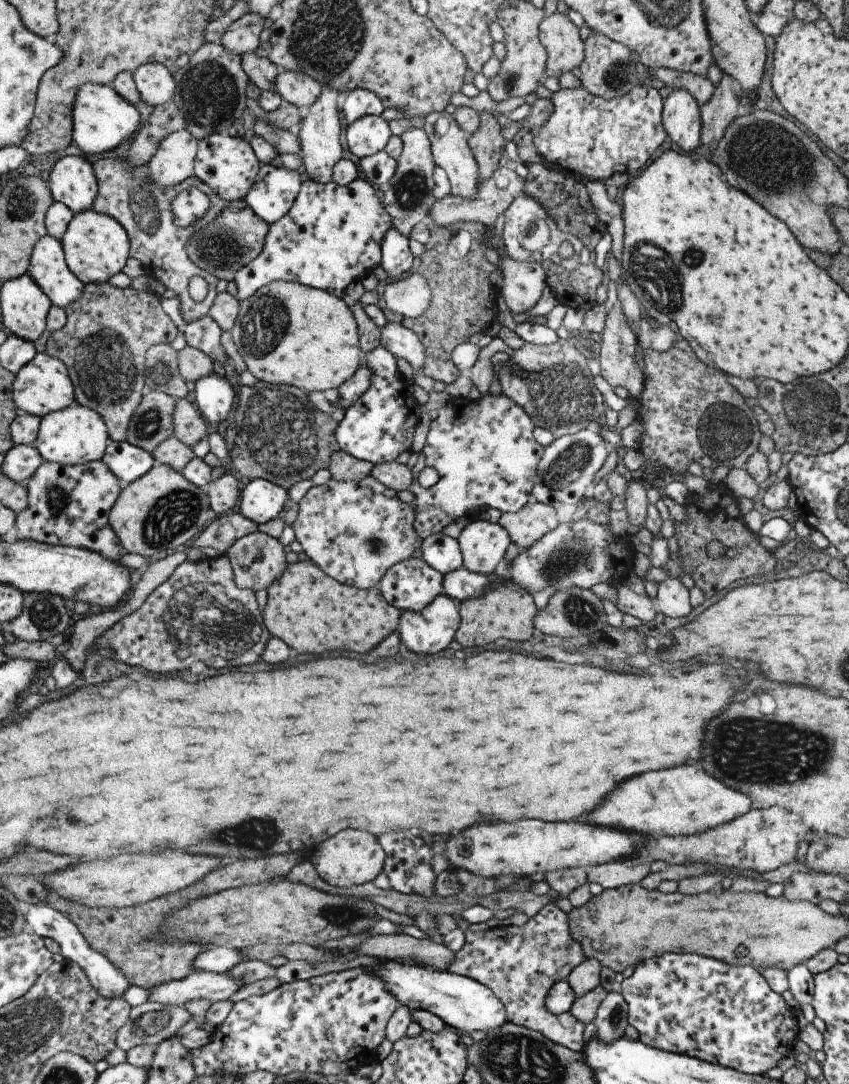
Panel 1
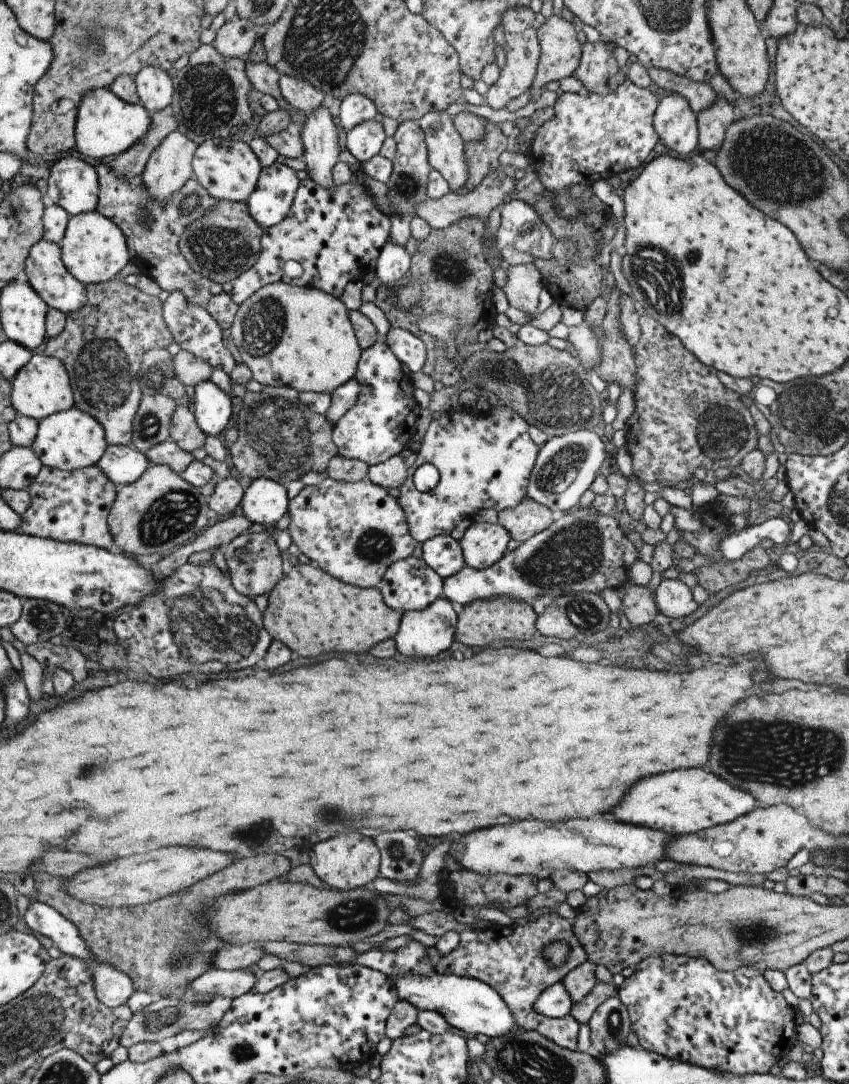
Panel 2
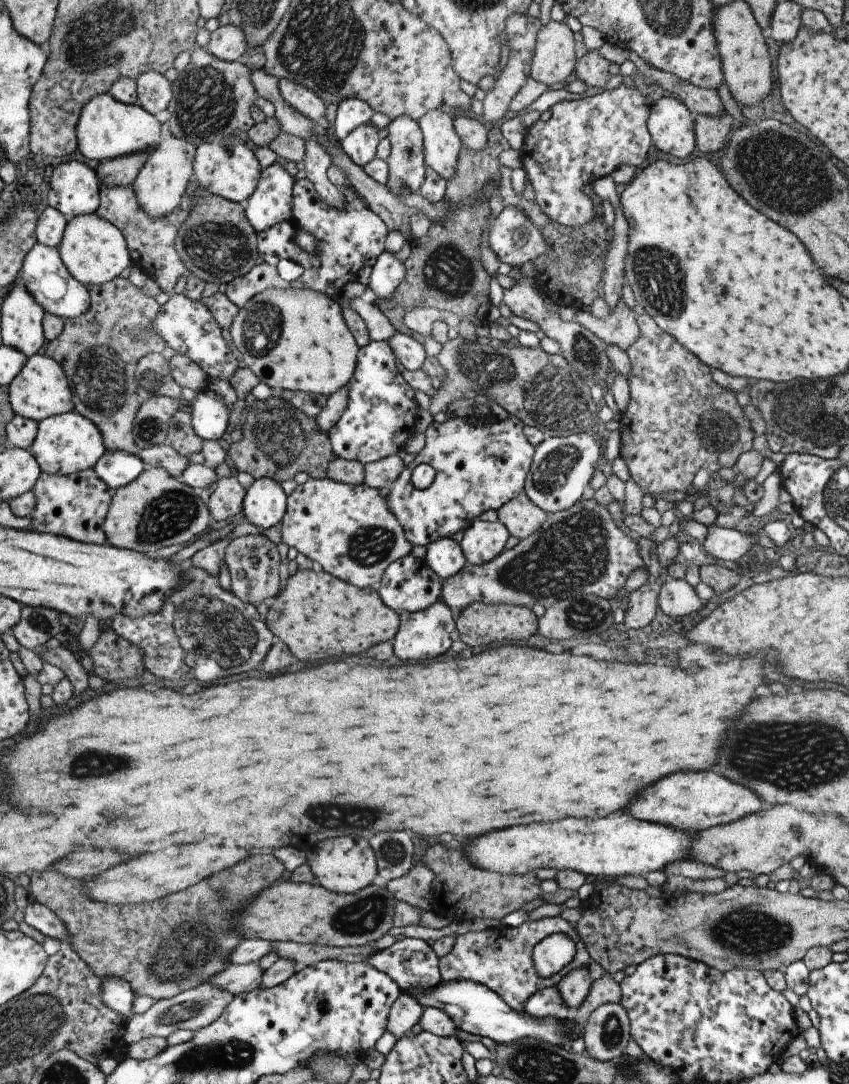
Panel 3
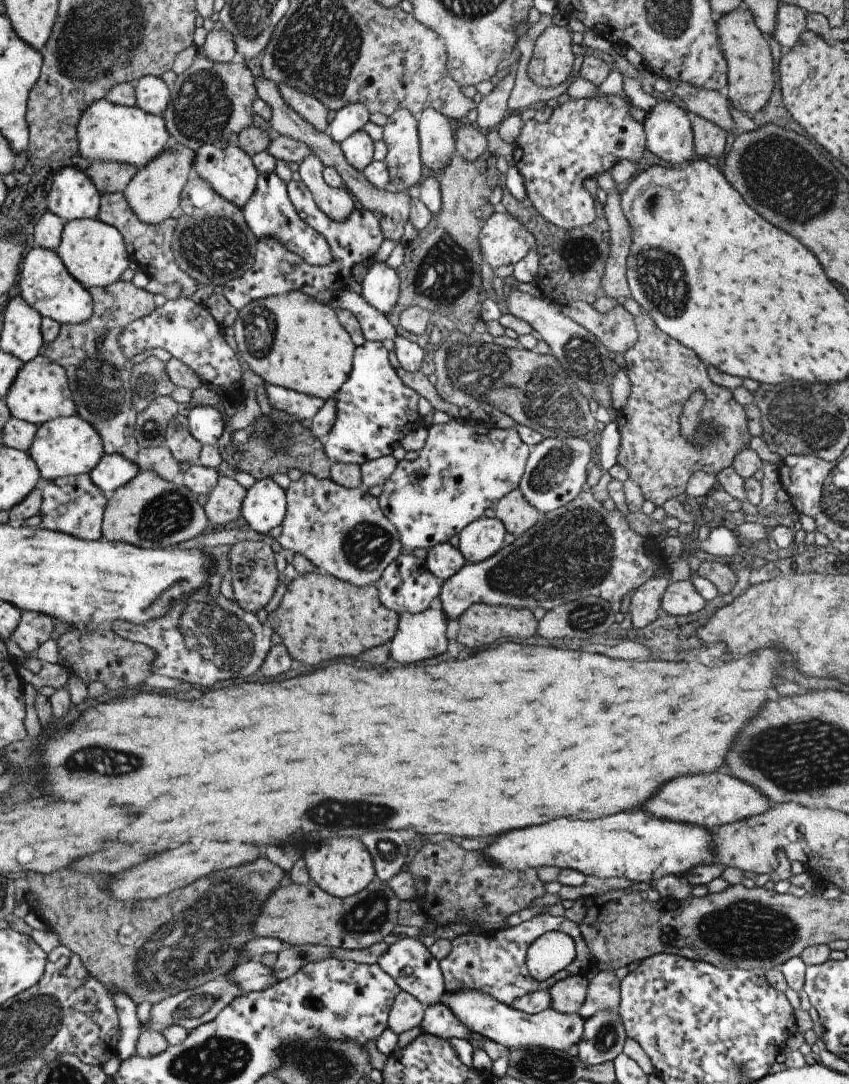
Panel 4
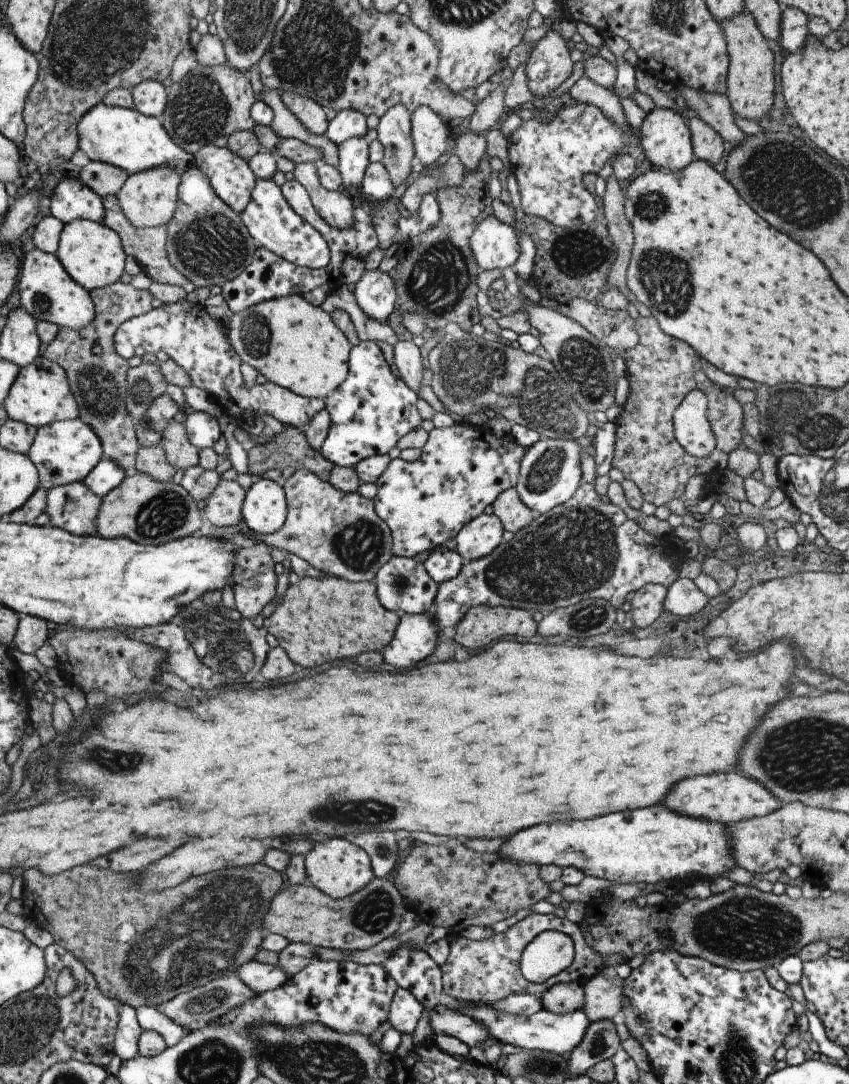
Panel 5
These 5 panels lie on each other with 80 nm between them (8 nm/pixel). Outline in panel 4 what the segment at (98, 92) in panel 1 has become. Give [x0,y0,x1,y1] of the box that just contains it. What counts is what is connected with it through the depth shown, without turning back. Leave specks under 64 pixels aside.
[78,99,173,168]

